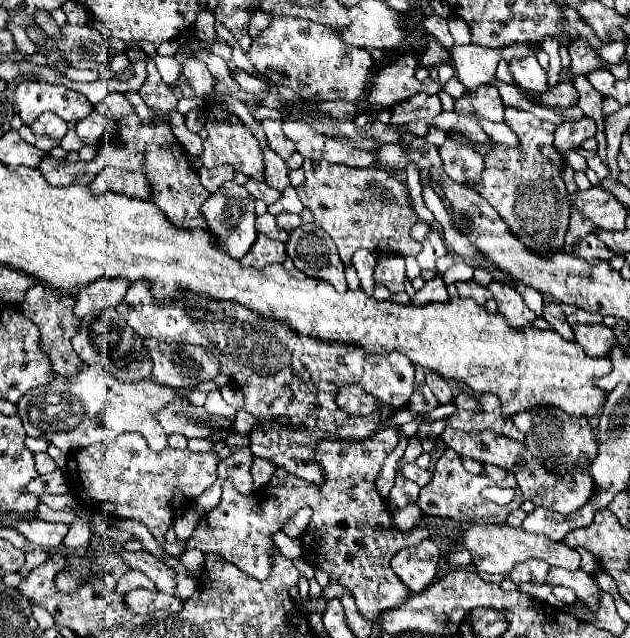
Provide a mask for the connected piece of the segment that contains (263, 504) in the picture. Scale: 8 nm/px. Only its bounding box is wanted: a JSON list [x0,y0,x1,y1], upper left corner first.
[189,429,429,621]

